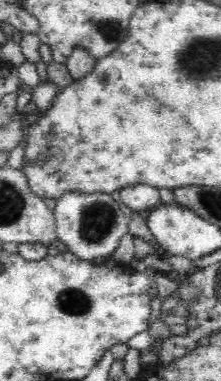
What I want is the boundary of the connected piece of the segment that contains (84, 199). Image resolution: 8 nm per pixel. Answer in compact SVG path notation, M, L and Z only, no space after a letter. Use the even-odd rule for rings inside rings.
M66 191L56 199L53 209L56 232L71 254L83 261L92 262L99 257L111 257L121 237L128 232L129 221L121 211L121 205L108 193L83 193Z

